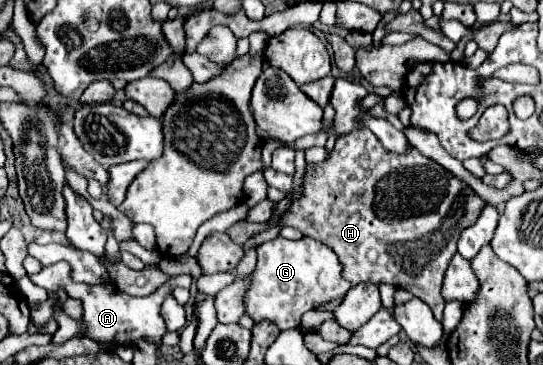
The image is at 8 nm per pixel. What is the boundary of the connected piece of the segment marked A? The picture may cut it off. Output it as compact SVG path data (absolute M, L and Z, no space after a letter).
M57 262L53 266L45 266L39 274L31 276L31 282L35 286L45 288L51 294L59 294L63 290L67 298L77 298L83 304L83 326L87 326L87 334L97 340L97 342L107 342L107 344L135 344L137 340L147 340L151 344L161 344L161 338L169 332L167 326L161 320L161 304L167 297L169 290L176 287L189 289L192 284L192 276L180 274L169 280L151 296L145 298L135 298L125 292L121 292L113 282L101 282L101 284L83 284L83 282L73 282L71 280L71 266L67 262Z

